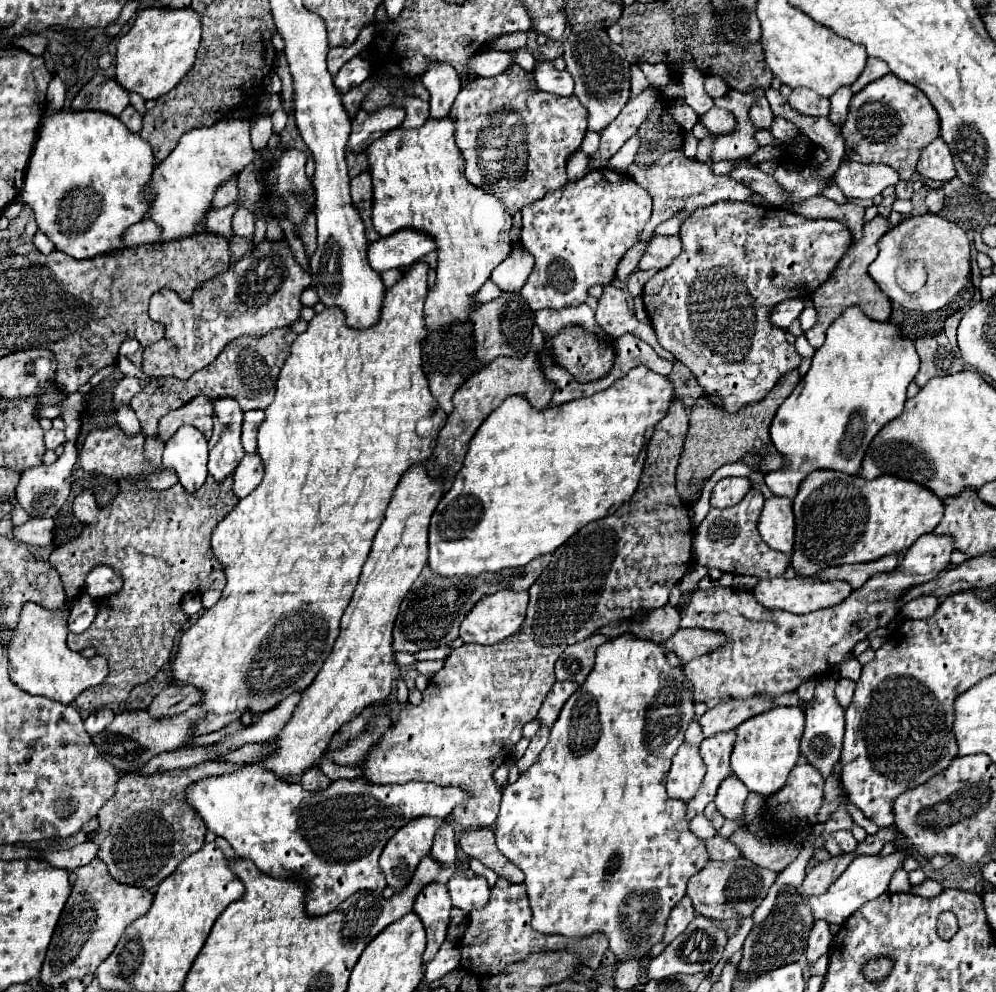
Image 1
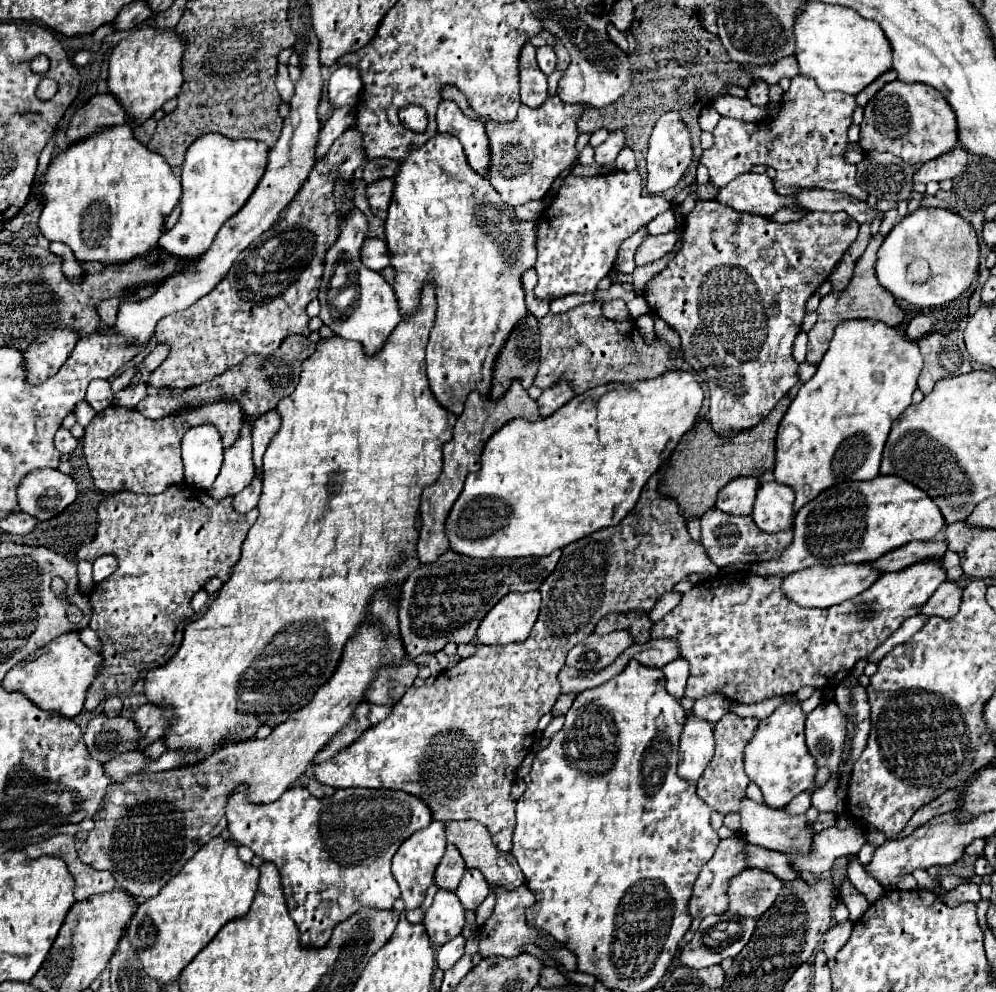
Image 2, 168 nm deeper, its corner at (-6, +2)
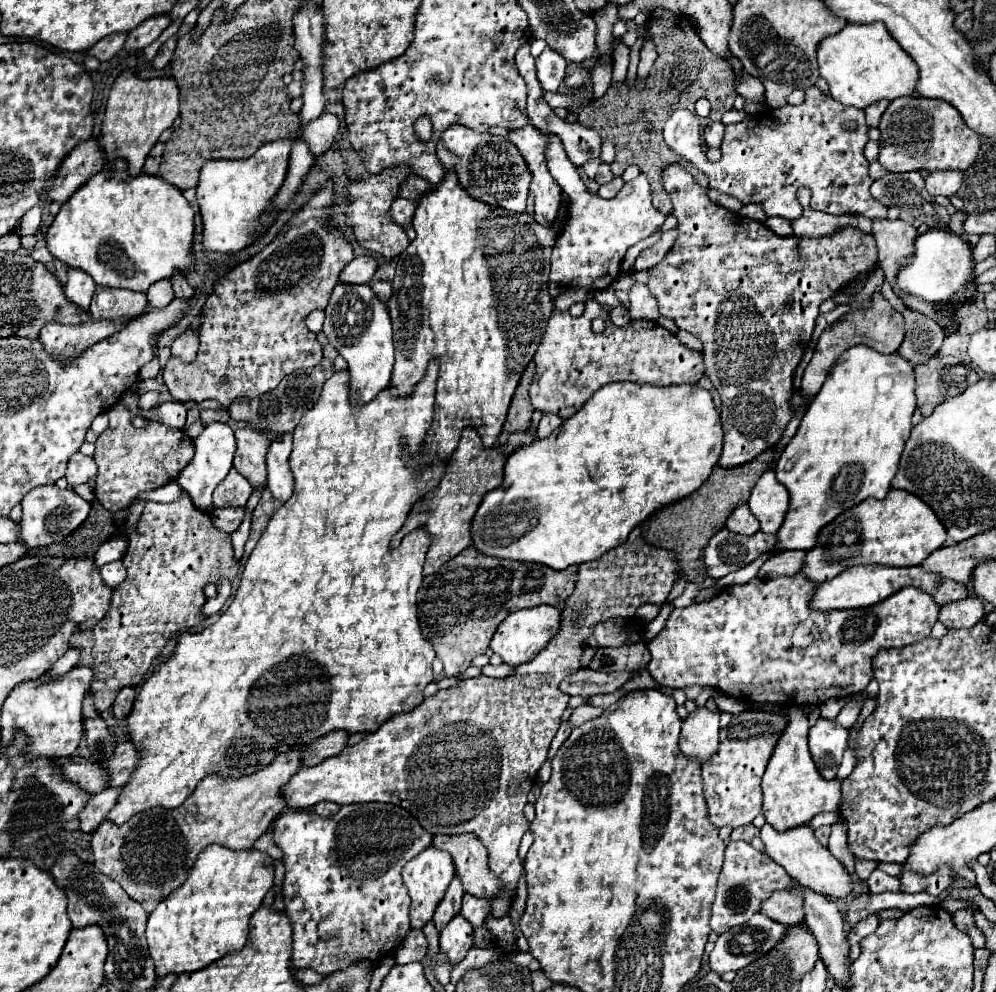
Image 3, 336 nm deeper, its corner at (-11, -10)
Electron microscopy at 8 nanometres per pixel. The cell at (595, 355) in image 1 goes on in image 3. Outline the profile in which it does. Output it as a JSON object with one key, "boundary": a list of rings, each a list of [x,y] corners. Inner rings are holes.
{"boundary":[[[593,299],[587,301],[585,313],[581,317],[571,317],[569,313],[561,313],[561,311],[555,311],[551,315],[551,319],[547,321],[547,327],[543,331],[539,349],[535,353],[535,363],[537,363],[537,373],[535,373],[535,379],[529,389],[533,407],[543,413],[555,413],[563,419],[569,419],[579,407],[583,407],[587,403],[587,399],[591,399],[591,395],[595,391],[599,391],[601,387],[605,387],[609,383],[631,381],[631,383],[649,383],[649,385],[669,387],[669,385],[681,385],[681,383],[697,383],[703,375],[701,373],[701,353],[689,351],[685,345],[681,345],[677,341],[677,337],[673,333],[659,327],[655,321],[647,321],[647,319],[629,321],[625,327],[615,327],[609,319],[609,313]],[[597,317],[601,317],[605,321],[603,333],[595,333],[591,329],[593,319],[597,319]]]}

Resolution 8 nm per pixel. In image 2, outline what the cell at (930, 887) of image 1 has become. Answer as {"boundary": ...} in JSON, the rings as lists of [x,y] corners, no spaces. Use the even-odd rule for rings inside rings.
{"boundary":[[[962,883],[962,885],[958,885],[954,891],[950,891],[944,901],[946,901],[950,907],[956,907],[960,905],[960,903],[968,903],[968,901],[978,903],[978,901],[980,901],[978,885],[974,885],[974,883]]]}

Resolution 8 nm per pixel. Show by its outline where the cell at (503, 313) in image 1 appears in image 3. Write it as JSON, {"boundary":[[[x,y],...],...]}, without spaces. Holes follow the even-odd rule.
{"boundary":[[[531,361],[515,389],[515,395],[511,399],[511,405],[509,405],[509,413],[507,413],[507,419],[505,419],[505,425],[503,425],[503,431],[499,435],[499,441],[507,441],[507,435],[513,433],[513,431],[523,431],[529,427],[531,423],[531,415],[533,415],[533,405],[529,401],[529,385],[533,381],[533,375],[535,375],[535,361]]]}

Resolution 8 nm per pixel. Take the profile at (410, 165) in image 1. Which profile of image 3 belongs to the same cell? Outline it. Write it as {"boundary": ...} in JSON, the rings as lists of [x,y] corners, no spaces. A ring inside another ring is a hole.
{"boundary":[[[455,169],[447,171],[435,189],[419,197],[413,229],[417,237],[397,257],[393,295],[387,301],[395,333],[393,393],[409,393],[409,387],[413,385],[413,381],[409,381],[409,371],[425,371],[427,361],[439,357],[441,369],[435,395],[435,421],[427,435],[425,453],[449,457],[465,427],[475,427],[483,445],[491,447],[501,433],[513,391],[537,351],[543,325],[551,317],[547,275],[557,235],[551,227],[539,225],[527,213],[493,209],[491,205],[473,199],[459,183]]]}

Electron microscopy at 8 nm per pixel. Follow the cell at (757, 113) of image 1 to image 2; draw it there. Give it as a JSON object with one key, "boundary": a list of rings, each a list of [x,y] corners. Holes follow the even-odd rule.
{"boundary":[[[756,79],[756,83],[752,83],[752,87],[746,89],[746,93],[754,105],[766,105],[768,103],[768,83],[762,79]]]}

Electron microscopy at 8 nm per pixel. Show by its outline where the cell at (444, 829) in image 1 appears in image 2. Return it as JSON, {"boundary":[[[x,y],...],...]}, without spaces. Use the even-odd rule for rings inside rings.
{"boundary":[[[448,845],[446,853],[440,861],[440,865],[436,867],[436,875],[434,875],[434,883],[438,889],[446,889],[446,891],[456,891],[462,875],[464,875],[466,867],[464,861],[460,857],[460,851],[456,851],[456,847]]]}

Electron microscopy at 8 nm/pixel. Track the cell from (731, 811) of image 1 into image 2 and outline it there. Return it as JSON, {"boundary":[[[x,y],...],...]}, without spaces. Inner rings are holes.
{"boundary":[[[744,799],[742,801],[742,837],[752,843],[752,845],[760,845],[760,847],[768,847],[772,851],[780,851],[780,853],[806,853],[812,849],[812,839],[814,833],[808,829],[808,819],[806,815],[790,815],[784,809],[770,809],[768,805],[760,805],[754,803],[752,799]]]}

